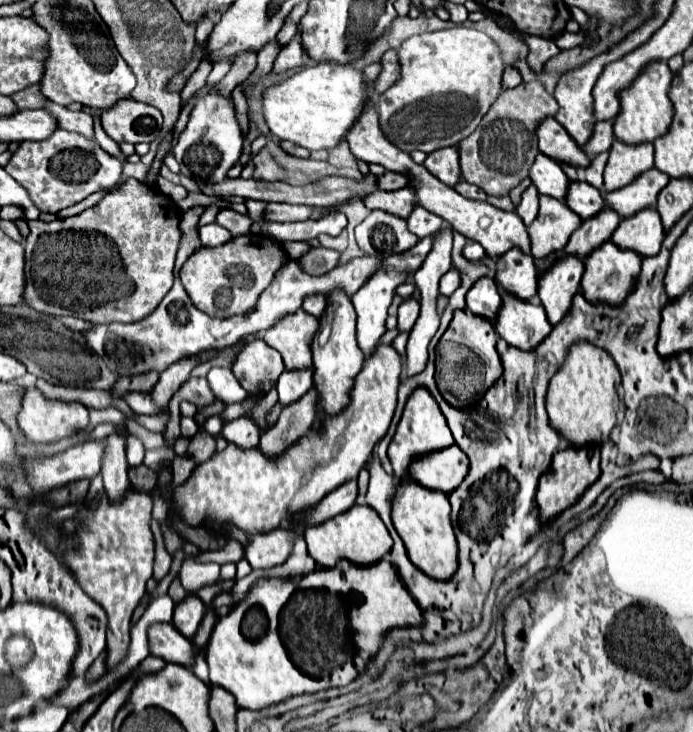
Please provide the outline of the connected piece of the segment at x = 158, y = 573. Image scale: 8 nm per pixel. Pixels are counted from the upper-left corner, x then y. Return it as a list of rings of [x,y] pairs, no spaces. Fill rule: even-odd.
[[[152,522],[151,530],[155,540],[154,578],[156,578],[156,580],[162,580],[162,578],[168,574],[168,570],[170,570],[172,556],[166,552],[166,546],[164,545],[160,523]]]

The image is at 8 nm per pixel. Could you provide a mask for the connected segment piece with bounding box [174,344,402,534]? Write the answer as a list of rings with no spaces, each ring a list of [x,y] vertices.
[[[380,344],[376,356],[372,356],[372,360],[366,360],[362,372],[356,376],[350,406],[340,416],[330,418],[324,424],[324,430],[310,430],[306,436],[300,438],[296,446],[292,446],[288,452],[284,452],[284,456],[278,456],[274,460],[260,454],[258,448],[242,450],[234,444],[228,444],[224,452],[216,452],[208,462],[198,464],[192,476],[180,488],[174,490],[174,502],[180,508],[182,520],[188,522],[190,526],[198,526],[206,522],[218,530],[228,520],[238,528],[246,530],[248,534],[254,534],[254,530],[256,532],[276,530],[282,526],[286,518],[292,520],[292,516],[302,512],[306,506],[308,508],[316,506],[328,492],[332,492],[346,480],[354,480],[358,476],[358,472],[370,460],[372,448],[388,432],[398,402],[396,394],[400,386],[400,374],[402,374],[402,356],[392,346]]]

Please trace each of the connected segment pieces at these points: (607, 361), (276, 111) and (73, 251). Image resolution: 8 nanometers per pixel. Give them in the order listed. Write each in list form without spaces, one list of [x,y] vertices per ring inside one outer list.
[[[578,342],[570,348],[564,366],[556,372],[550,380],[548,396],[546,396],[546,410],[550,416],[552,428],[568,440],[570,446],[582,448],[588,444],[606,444],[610,430],[616,424],[620,408],[620,372],[612,364],[612,358],[588,344]]]
[[[320,62],[268,88],[264,92],[264,118],[270,132],[280,140],[290,140],[308,150],[332,150],[346,140],[350,128],[370,106],[372,90],[374,82],[366,82],[362,70]]]
[[[130,178],[114,192],[106,194],[94,208],[88,208],[78,216],[70,216],[58,222],[28,222],[30,236],[26,240],[26,286],[22,304],[42,312],[52,312],[56,316],[66,316],[66,308],[44,308],[44,302],[54,306],[60,304],[90,308],[76,312],[76,316],[92,324],[138,322],[146,318],[156,310],[156,304],[160,304],[174,282],[172,270],[180,244],[180,214],[180,208],[176,212],[174,202],[160,194],[160,190]]]

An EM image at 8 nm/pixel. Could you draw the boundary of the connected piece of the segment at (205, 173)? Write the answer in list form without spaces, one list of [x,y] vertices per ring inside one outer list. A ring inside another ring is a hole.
[[[212,90],[194,102],[186,128],[180,132],[174,146],[174,158],[180,164],[180,174],[204,180],[204,184],[218,184],[228,178],[228,170],[242,154],[242,130],[236,120],[234,102]]]

